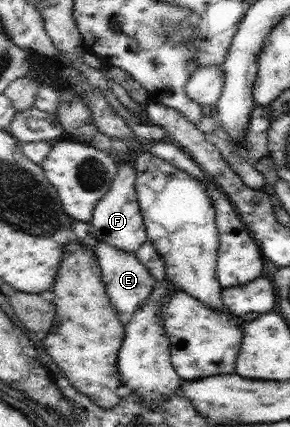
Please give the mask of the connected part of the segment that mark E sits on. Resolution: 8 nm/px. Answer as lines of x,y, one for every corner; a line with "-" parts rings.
100,241
94,247
94,251
99,261
99,267
103,275
103,281
111,303
115,306
117,314
125,322
141,308
141,304
145,304
145,300
149,299
149,294
153,292
156,280
149,273
147,266
141,263
135,252
127,252
121,250
105,241

